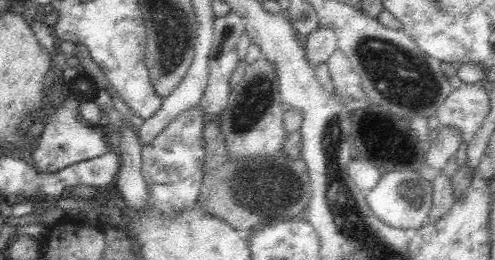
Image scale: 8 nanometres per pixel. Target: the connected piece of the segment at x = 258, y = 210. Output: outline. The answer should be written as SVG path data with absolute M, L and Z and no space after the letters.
M215 115L210 117L205 122L203 128L203 137L205 139L205 161L204 161L204 176L202 179L202 186L198 195L198 205L204 211L213 213L215 217L226 221L231 227L246 234L257 223L263 223L268 226L275 222L283 222L283 217L291 217L297 213L303 214L310 200L310 177L308 177L303 159L291 161L285 159L281 153L283 149L278 152L277 159L251 159L245 160L231 160L229 152L225 150L225 137L220 128L220 116Z

